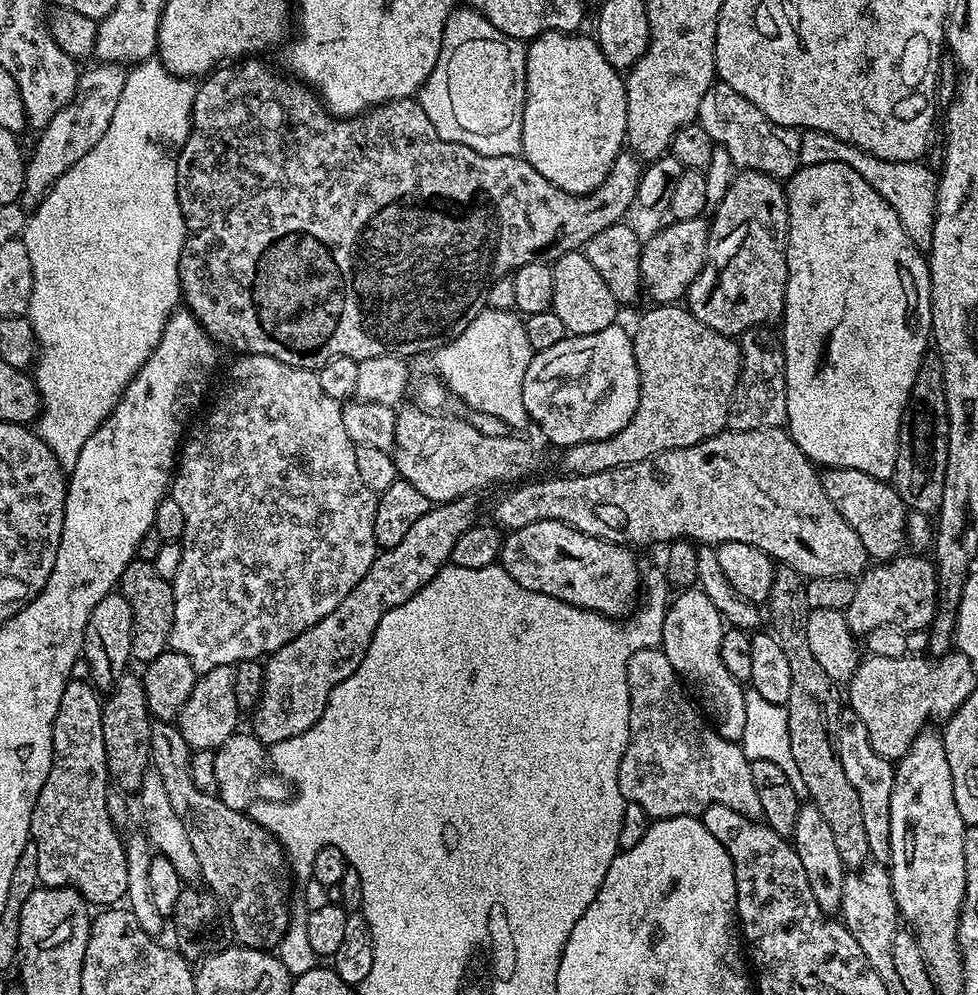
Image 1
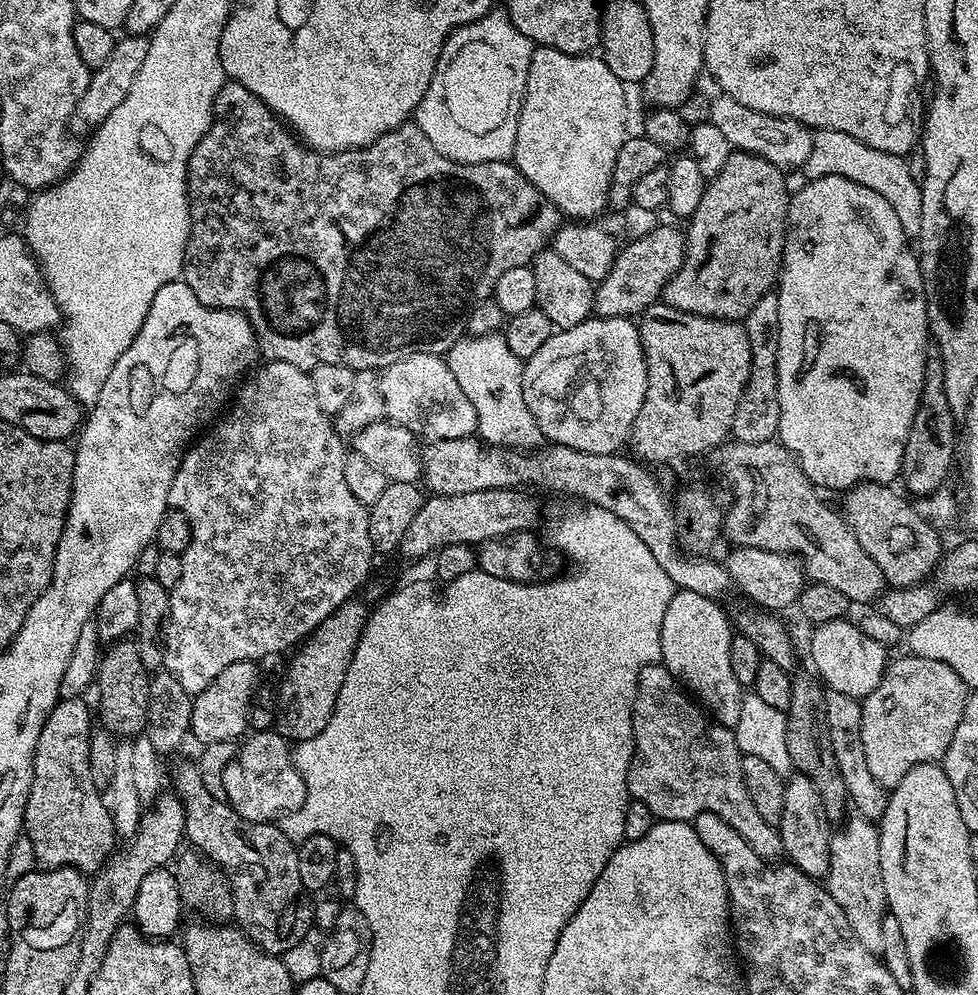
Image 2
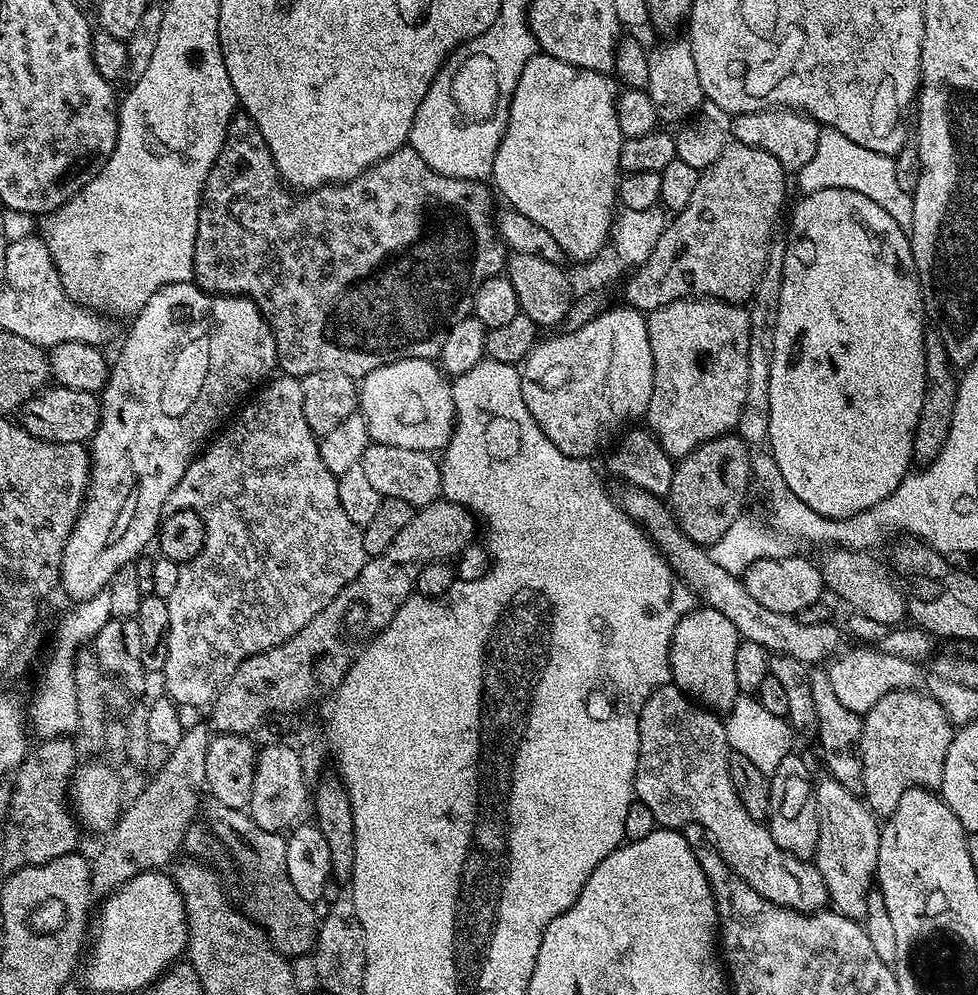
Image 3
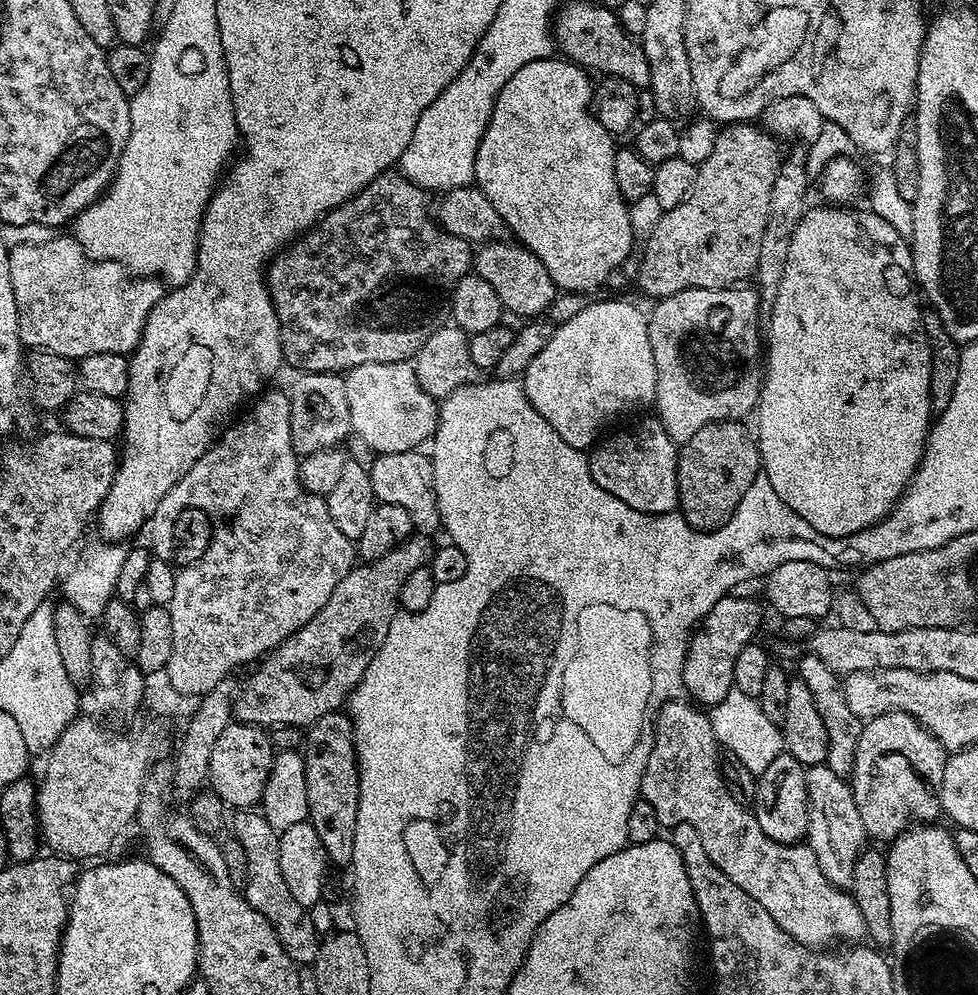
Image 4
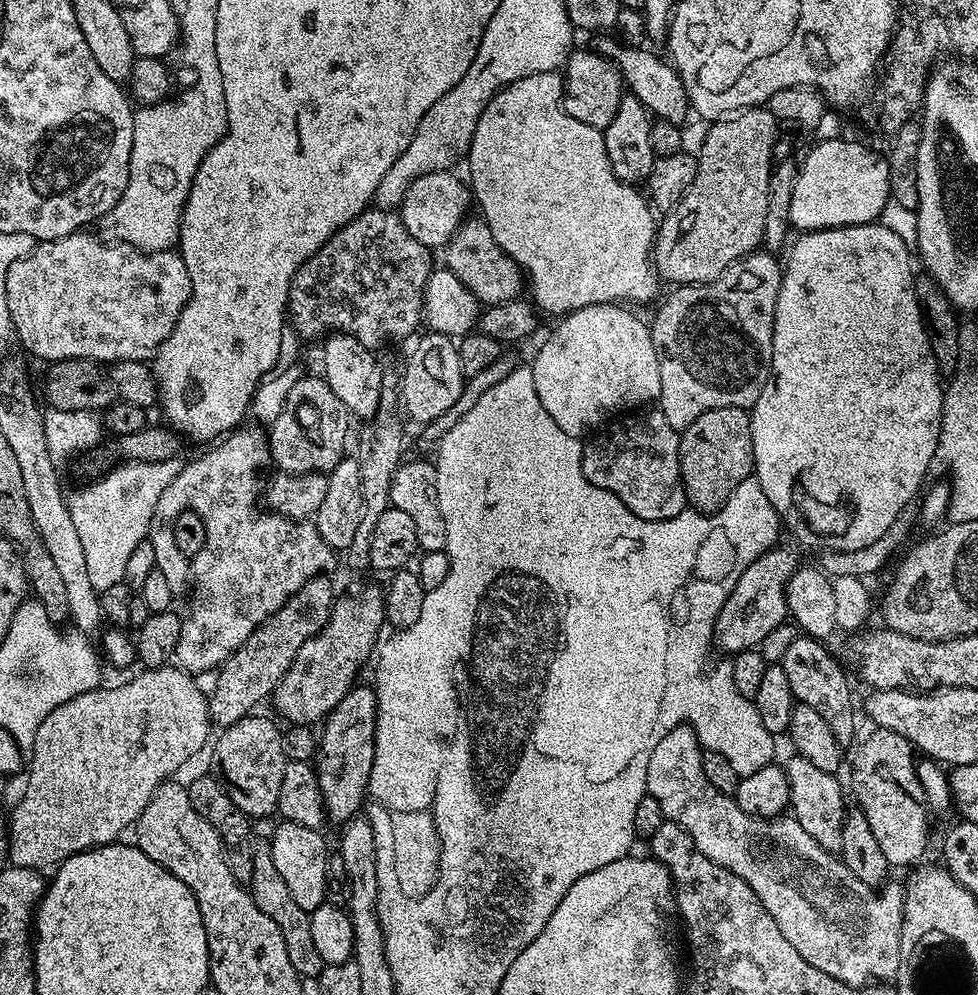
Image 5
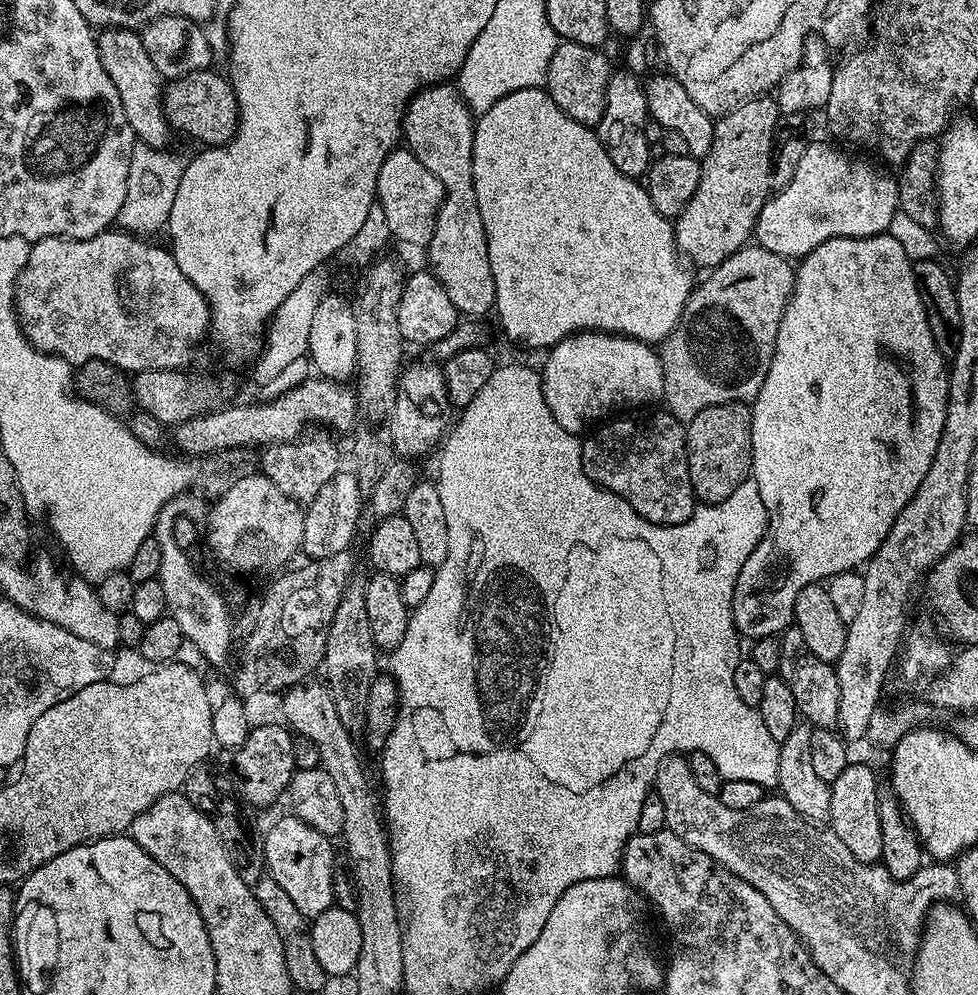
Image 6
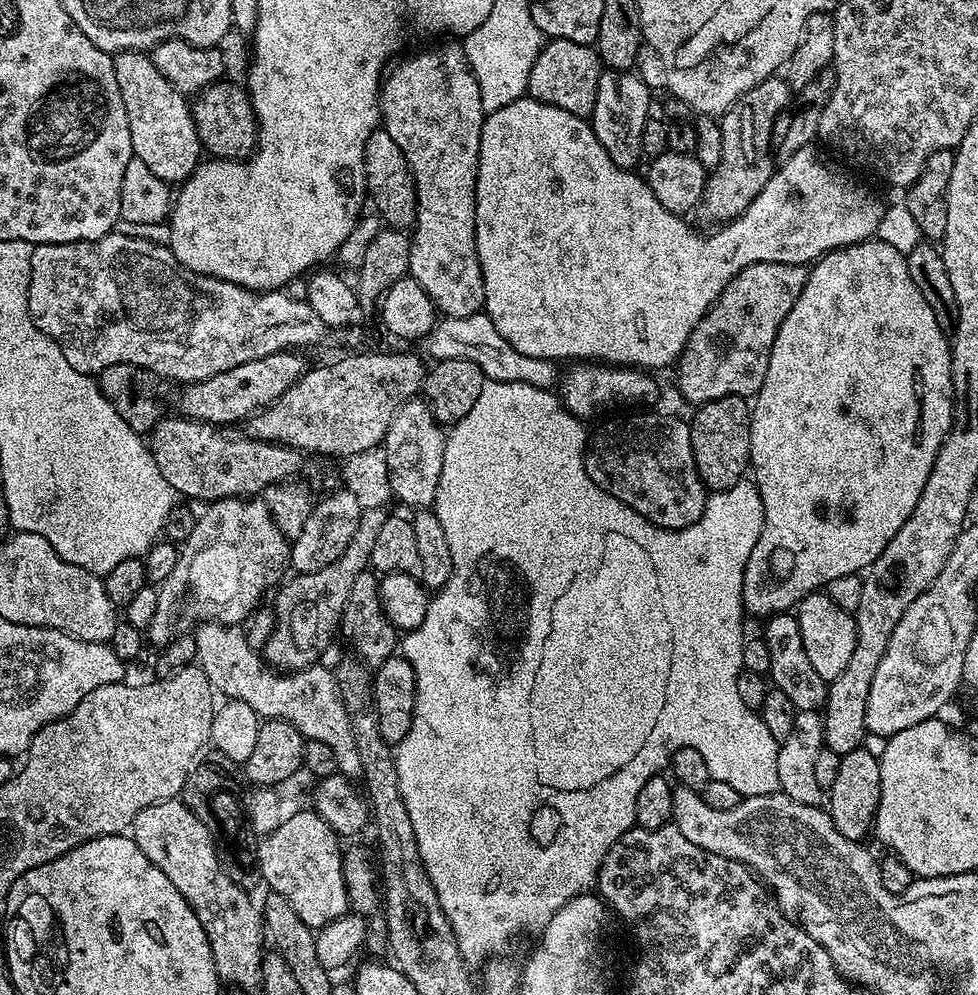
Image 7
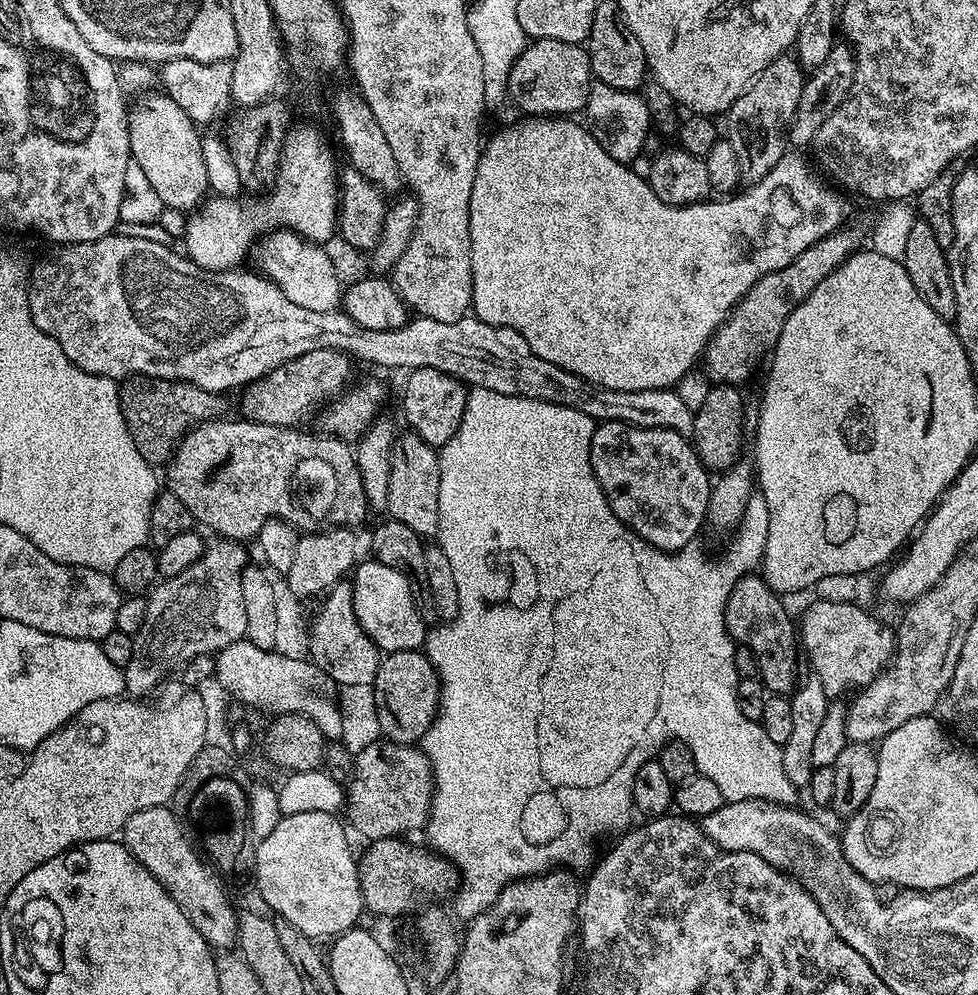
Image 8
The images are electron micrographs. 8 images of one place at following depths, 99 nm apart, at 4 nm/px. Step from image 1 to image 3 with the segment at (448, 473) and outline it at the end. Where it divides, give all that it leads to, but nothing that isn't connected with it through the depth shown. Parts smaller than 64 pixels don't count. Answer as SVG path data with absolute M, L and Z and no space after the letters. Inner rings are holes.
M628 486L625 489L625 492L618 496L618 503L625 514L651 536L653 544L659 548L677 577L703 603L705 600L708 603L705 605L711 611L722 614L722 618L734 622L734 630L740 640L758 642L758 646L762 646L770 654L793 656L798 658L798 662L809 666L823 665L841 651L840 632L835 628L835 623L806 625L797 620L796 616L778 614L778 610L769 610L767 606L761 606L750 595L750 590L746 590L739 575L726 571L719 559L712 557L711 560L701 545L684 536L672 517L669 505L661 497L650 494L645 488Z

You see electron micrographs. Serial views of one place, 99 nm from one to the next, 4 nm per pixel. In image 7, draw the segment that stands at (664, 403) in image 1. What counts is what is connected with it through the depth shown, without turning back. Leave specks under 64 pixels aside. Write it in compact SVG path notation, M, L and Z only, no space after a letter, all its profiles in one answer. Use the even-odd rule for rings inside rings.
M757 260L754 266L746 266L722 290L722 294L708 308L708 312L694 326L680 359L675 365L676 384L680 392L692 403L699 406L727 396L755 397L756 391L766 378L766 366L770 366L770 354L786 314L798 302L802 286L806 286L808 268L800 262L782 260Z

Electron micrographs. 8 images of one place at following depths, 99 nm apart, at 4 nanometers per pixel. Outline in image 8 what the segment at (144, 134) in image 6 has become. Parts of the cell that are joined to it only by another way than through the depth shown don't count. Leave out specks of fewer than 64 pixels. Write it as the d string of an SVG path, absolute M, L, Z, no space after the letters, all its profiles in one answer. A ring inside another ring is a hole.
M149 90L135 97L136 105L131 105L128 113L128 129L130 130L130 150L134 163L142 166L142 174L154 186L158 198L162 198L165 209L176 212L191 213L200 207L209 195L205 159L202 158L202 132L195 122L174 102L174 98L164 95L160 90Z

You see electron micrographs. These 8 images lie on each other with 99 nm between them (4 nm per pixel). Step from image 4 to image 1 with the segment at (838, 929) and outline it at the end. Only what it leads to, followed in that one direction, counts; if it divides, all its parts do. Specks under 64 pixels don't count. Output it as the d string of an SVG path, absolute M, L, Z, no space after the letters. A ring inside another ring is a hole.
M663 647L634 653L626 666L626 678L630 694L630 738L618 766L618 790L625 801L642 806L649 818L657 820L675 816L699 817L712 804L730 806L730 810L738 810L738 814L760 820L762 802L758 802L758 793L754 791L750 761L743 748L737 741L722 738L712 729L711 723L690 699L674 666L670 666L670 658L666 658Z

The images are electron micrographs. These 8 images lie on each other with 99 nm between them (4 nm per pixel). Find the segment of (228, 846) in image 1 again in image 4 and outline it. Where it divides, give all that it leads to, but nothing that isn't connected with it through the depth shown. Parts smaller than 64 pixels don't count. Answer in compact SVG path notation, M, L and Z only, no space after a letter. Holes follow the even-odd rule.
M236 810L231 813L230 823L232 833L238 838L242 850L246 850L246 866L248 877L242 885L242 895L266 922L270 922L272 929L278 934L286 954L297 966L311 966L316 963L318 950L322 939L317 932L309 916L309 909L302 906L290 895L286 887L286 878L282 878L282 866L278 863L278 846L280 845L280 833L266 822L263 811L260 810Z

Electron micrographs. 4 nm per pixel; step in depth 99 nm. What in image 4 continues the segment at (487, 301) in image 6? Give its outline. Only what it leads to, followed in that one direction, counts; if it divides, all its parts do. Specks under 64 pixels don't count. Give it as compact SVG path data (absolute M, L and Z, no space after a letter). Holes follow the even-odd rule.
M488 242L484 248L475 253L474 272L490 286L494 286L494 294L498 294L500 301L504 303L509 313L513 312L522 318L540 318L548 311L548 307L554 302L558 289L550 278L546 266L542 266L530 249L519 243L511 242Z

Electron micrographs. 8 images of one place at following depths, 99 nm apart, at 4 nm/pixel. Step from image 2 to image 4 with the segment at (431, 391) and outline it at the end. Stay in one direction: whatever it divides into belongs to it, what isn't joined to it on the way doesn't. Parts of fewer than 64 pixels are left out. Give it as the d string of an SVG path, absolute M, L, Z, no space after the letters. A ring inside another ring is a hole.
M363 363L362 366L349 369L345 375L346 400L350 405L350 418L353 433L357 435L373 453L410 452L421 447L420 443L431 441L438 432L438 404L422 386L416 377L415 367L411 363Z

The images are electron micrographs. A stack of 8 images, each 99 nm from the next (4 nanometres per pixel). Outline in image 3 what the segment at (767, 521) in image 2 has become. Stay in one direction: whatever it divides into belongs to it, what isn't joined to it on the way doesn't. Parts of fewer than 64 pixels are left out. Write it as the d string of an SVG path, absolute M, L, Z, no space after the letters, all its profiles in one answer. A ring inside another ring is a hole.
M839 546L831 549L824 556L824 561L819 561L818 567L824 587L829 593L833 592L840 600L845 600L851 611L866 614L866 618L874 618L874 622L882 622L889 626L901 623L900 619L906 616L906 596L903 591L896 589L888 568L880 560L875 560L875 555L868 552L855 552L849 548Z

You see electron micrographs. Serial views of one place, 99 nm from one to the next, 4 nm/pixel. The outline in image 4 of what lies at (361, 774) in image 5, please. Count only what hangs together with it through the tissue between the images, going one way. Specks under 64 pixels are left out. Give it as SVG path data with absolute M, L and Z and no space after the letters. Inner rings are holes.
M337 710L316 720L305 735L302 755L306 770L308 822L318 833L329 861L333 865L351 865L360 797L360 772L351 717Z

